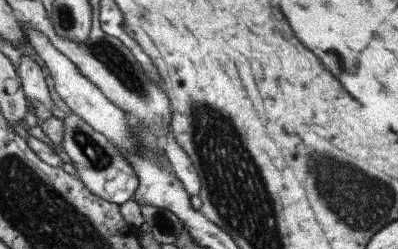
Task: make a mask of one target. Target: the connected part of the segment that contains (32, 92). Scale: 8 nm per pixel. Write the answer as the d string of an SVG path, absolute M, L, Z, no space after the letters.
M21 56L21 62L17 64L17 76L21 78L21 90L25 94L25 98L29 100L39 100L49 112L53 108L53 102L49 98L45 80L43 80L43 72L39 70L41 66L35 64L35 60L31 60L29 56Z

